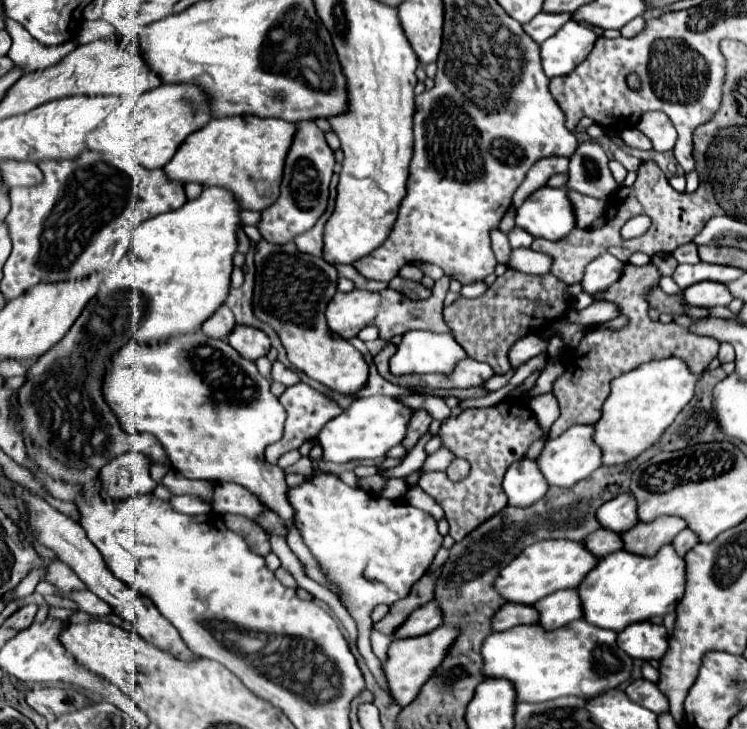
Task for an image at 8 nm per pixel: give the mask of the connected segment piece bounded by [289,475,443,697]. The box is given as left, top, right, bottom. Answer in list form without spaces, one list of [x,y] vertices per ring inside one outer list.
[[[317,475],[311,481],[305,481],[301,487],[289,489],[289,501],[293,503],[295,523],[297,523],[297,529],[303,533],[307,547],[313,551],[313,555],[317,557],[321,567],[327,571],[327,575],[345,593],[345,605],[347,605],[351,617],[357,621],[357,629],[359,629],[359,639],[357,639],[359,653],[363,655],[377,685],[391,697],[383,667],[379,665],[379,659],[373,655],[371,645],[369,645],[371,613],[381,603],[393,605],[395,601],[403,599],[411,591],[411,587],[427,573],[427,569],[433,563],[433,559],[441,547],[441,541],[443,541],[443,537],[437,531],[435,519],[431,515],[425,515],[425,511],[417,511],[415,507],[409,507],[399,501],[379,499],[375,495],[369,497],[367,491],[347,487],[335,475]]]

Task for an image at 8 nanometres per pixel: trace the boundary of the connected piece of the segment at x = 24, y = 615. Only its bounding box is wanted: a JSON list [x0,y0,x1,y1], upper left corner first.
[5,605,37,631]

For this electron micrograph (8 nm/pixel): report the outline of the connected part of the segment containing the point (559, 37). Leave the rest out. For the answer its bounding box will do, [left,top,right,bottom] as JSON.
[541,21,597,77]

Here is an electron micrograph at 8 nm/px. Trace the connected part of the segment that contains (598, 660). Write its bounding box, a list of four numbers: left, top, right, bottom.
[485,619,633,703]

